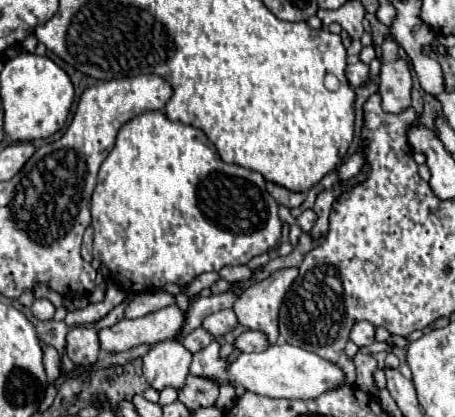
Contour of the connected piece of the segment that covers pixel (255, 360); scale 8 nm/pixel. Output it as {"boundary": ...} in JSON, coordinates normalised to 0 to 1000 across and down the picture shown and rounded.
{"boundary":[[[468,818],[464,827],[455,827],[451,837],[424,851],[420,899],[459,904],[459,909],[473,909],[477,918],[508,914],[512,923],[530,923],[543,938],[587,947],[587,952],[670,957],[670,962],[697,957],[701,947],[732,938],[763,918],[763,904],[741,871],[719,866],[662,832],[644,832],[635,823],[604,823],[574,847],[530,847],[521,866],[499,880],[495,861],[481,861],[481,823]]]}

